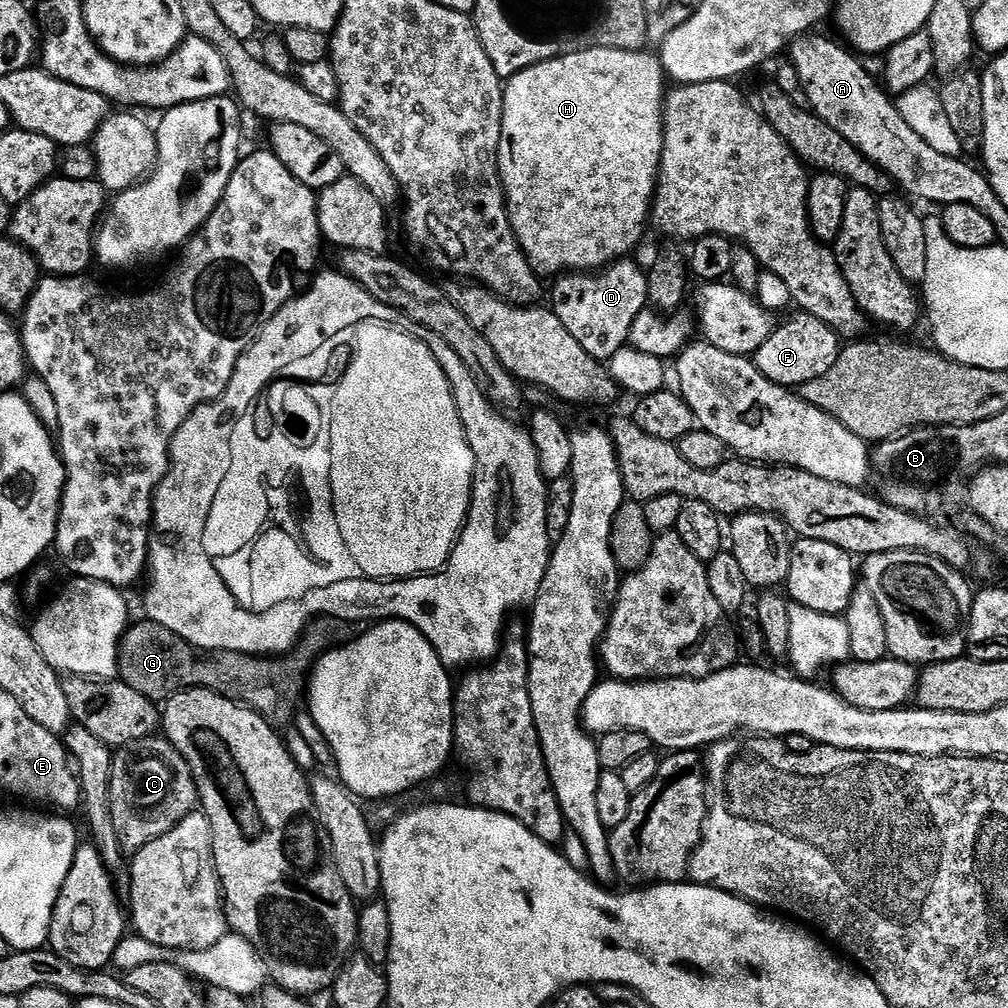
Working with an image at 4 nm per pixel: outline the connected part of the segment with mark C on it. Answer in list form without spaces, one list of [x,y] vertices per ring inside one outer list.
[[[159,735],[148,736],[145,740],[139,740],[133,744],[127,744],[125,748],[119,749],[112,758],[112,773],[110,774],[110,810],[114,814],[114,830],[118,834],[118,842],[123,846],[125,853],[135,854],[140,848],[145,848],[150,842],[154,842],[158,838],[162,838],[162,834],[166,834],[170,830],[174,830],[174,826],[179,824],[189,816],[191,812],[197,811],[200,795],[196,789],[194,782],[194,774],[190,770],[190,766],[186,766],[186,758],[182,758],[182,754],[178,754],[176,747]]]

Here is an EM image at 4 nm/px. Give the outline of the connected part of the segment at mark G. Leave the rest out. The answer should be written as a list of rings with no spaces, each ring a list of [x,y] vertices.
[[[318,616],[309,622],[304,635],[296,643],[295,648],[279,656],[251,656],[241,652],[208,652],[205,648],[195,648],[190,642],[178,638],[174,630],[166,630],[166,626],[158,626],[158,622],[144,618],[141,624],[133,623],[120,639],[119,679],[126,681],[138,694],[146,694],[154,702],[166,702],[177,690],[185,688],[205,688],[214,694],[222,694],[222,698],[230,698],[247,708],[253,708],[264,720],[273,726],[291,725],[302,701],[306,696],[312,669],[317,660],[332,648],[340,648],[353,639],[353,625],[347,620],[339,620],[333,616]]]

